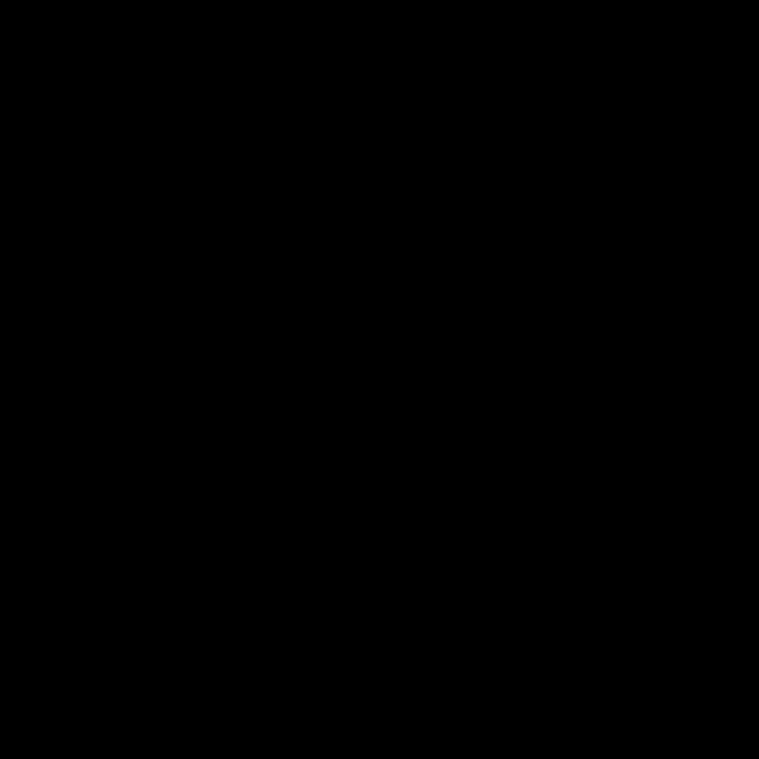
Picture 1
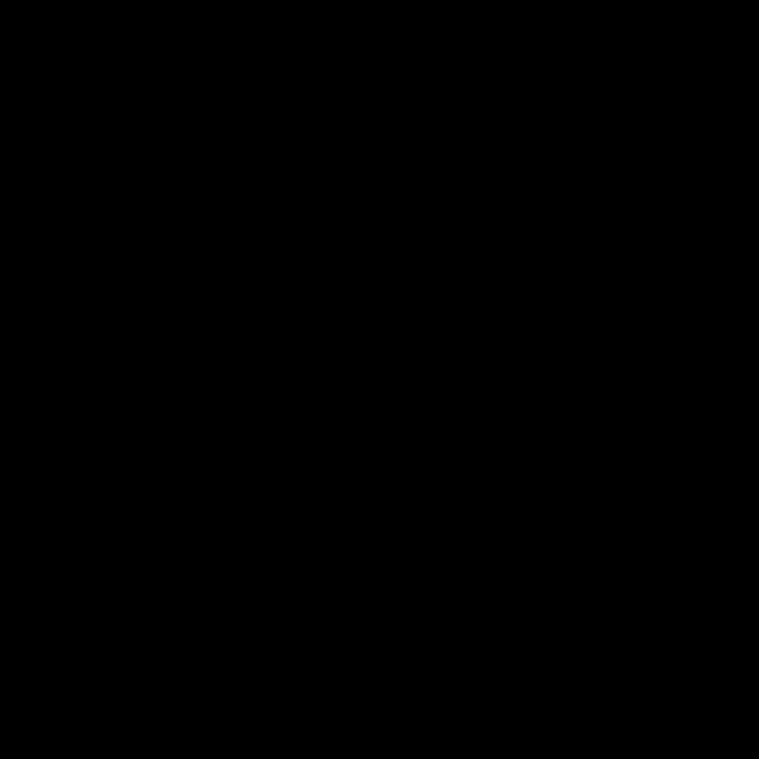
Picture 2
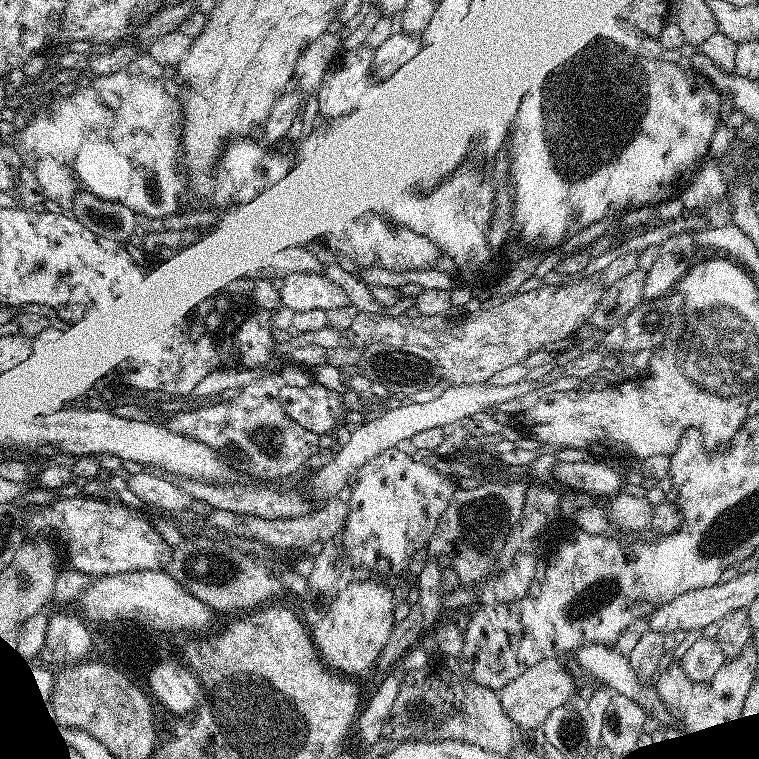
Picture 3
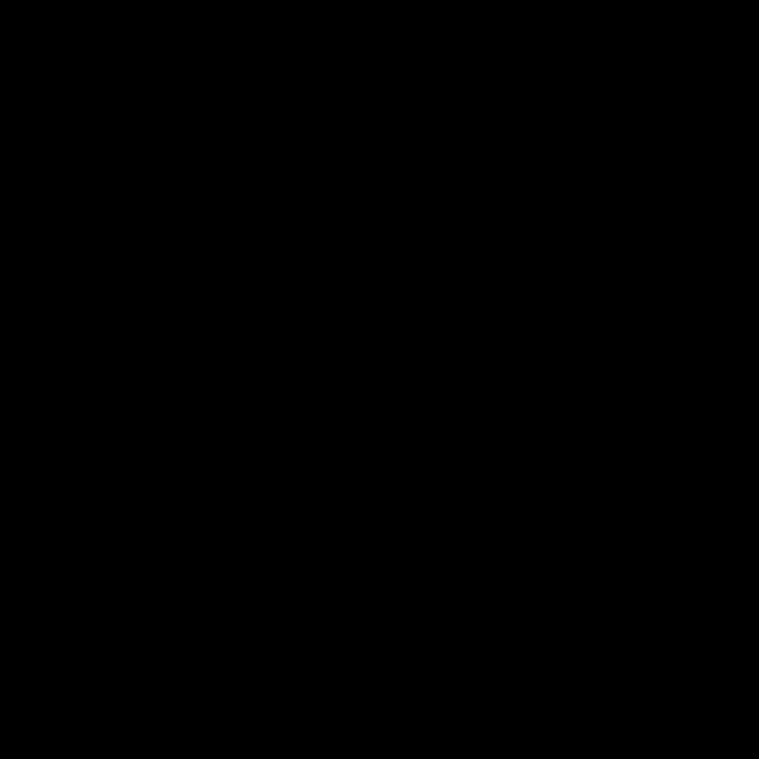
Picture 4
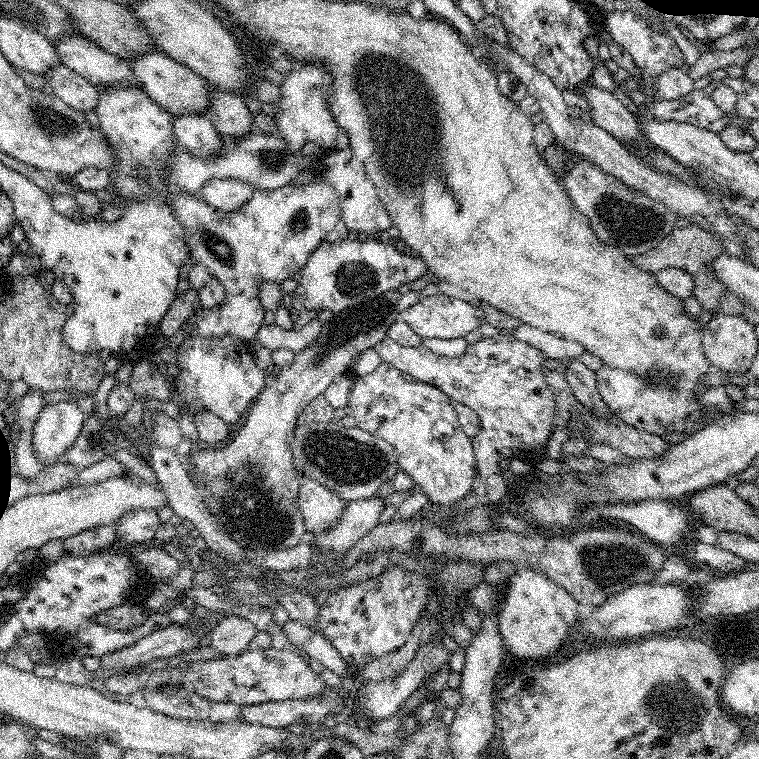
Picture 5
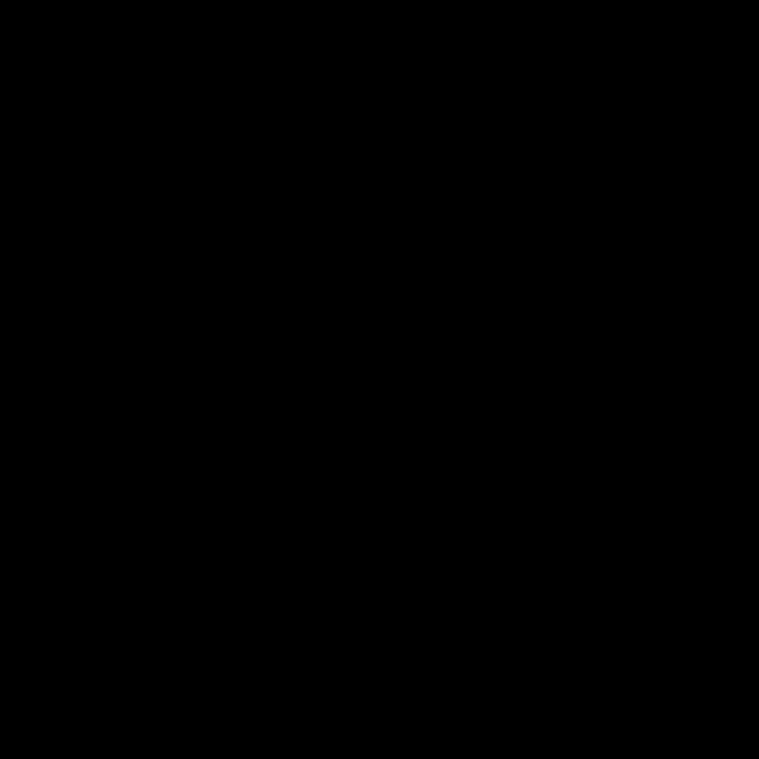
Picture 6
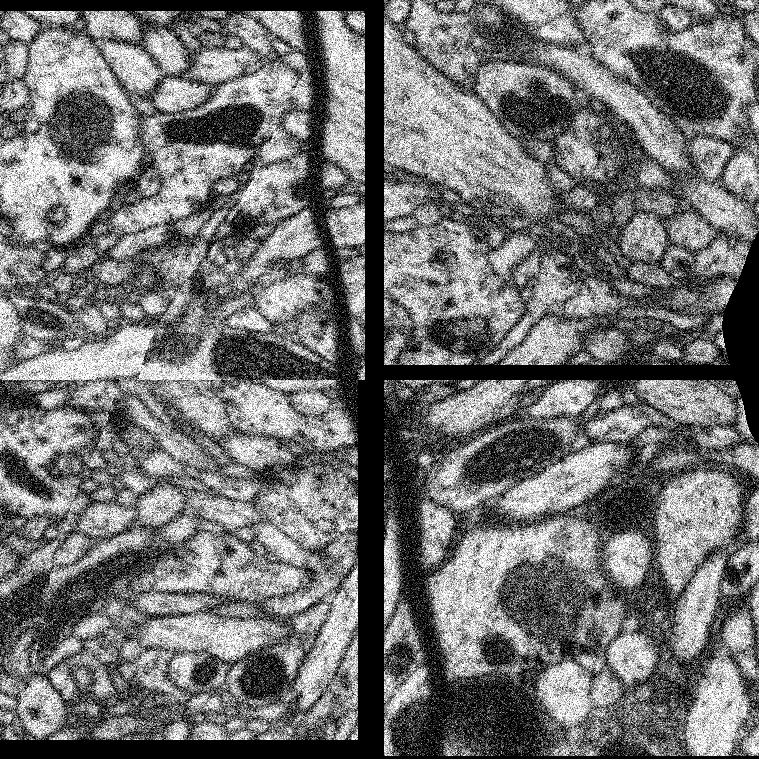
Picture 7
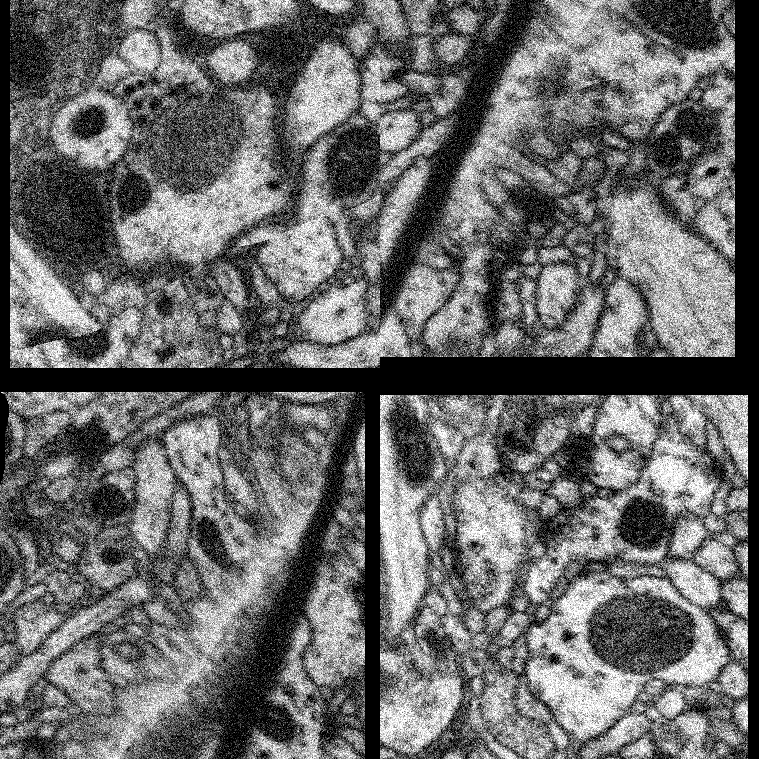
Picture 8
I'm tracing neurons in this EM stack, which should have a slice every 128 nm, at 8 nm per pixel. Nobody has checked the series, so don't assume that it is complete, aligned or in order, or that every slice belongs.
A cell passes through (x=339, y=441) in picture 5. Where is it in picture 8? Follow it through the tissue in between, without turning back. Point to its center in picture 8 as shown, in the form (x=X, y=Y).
(x=403, y=466)

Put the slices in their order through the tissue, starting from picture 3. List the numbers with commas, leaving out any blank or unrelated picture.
3, 8, 7, 5

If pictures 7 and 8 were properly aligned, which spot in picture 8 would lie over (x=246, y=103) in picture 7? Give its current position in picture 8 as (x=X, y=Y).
(x=679, y=509)

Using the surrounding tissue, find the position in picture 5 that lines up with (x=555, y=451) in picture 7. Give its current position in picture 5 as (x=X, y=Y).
(x=664, y=564)

